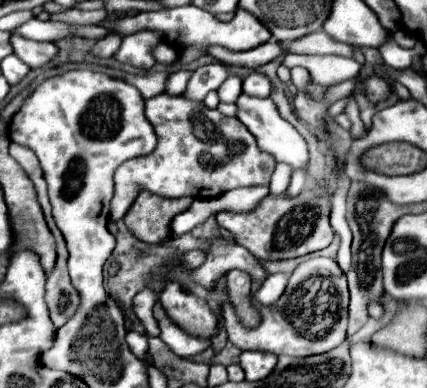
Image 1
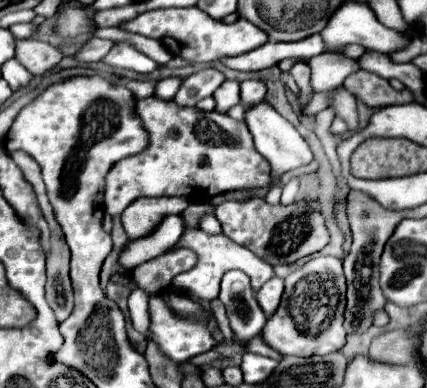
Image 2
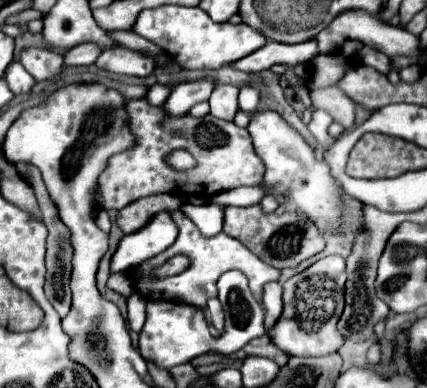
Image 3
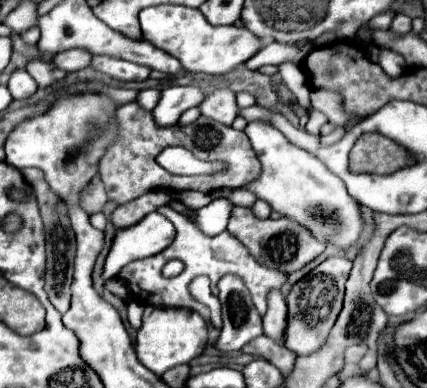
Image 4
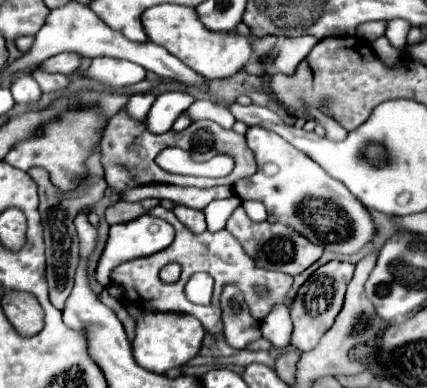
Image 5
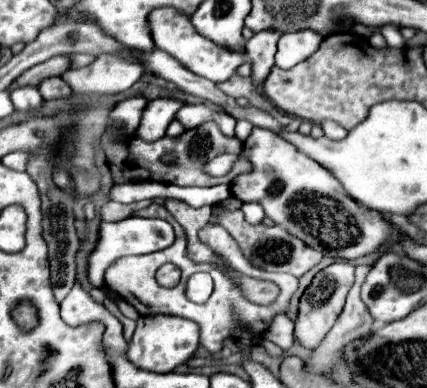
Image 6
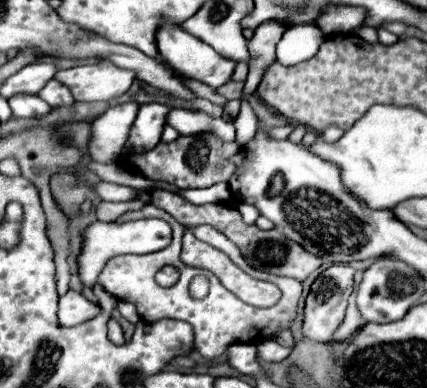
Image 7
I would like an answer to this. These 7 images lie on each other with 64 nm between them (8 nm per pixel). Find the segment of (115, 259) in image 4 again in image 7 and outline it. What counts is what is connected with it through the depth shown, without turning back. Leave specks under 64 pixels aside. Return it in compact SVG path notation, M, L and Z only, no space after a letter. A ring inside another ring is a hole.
M132 220L132 222L94 222L84 230L82 250L78 260L78 276L84 286L94 286L100 274L100 268L108 262L108 258L118 254L150 254L166 248L172 240L172 228L166 220Z

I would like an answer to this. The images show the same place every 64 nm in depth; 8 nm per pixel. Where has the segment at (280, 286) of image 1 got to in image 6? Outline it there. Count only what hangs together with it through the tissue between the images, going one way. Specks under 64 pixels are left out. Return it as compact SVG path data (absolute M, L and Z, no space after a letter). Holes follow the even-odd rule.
M282 314L272 320L272 326L262 334L262 338L278 344L282 350L288 350L294 344L294 322Z

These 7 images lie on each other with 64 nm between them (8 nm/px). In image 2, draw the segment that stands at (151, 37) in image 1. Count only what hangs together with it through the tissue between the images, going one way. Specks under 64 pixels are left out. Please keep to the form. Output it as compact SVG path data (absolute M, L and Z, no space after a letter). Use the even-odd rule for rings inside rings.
M124 42L114 44L112 52L108 52L108 56L104 56L102 62L112 68L134 70L138 74L150 74L158 66L152 58L148 58L146 54L138 52L136 48L132 48L130 44L124 44Z

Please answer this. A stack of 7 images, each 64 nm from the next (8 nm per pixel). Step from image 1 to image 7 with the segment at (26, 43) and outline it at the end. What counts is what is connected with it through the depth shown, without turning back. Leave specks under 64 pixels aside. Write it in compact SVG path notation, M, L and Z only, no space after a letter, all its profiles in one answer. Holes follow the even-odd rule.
M50 80L38 94L44 102L48 102L52 108L60 108L60 106L72 106L74 98L70 94L70 90L60 84L58 80Z

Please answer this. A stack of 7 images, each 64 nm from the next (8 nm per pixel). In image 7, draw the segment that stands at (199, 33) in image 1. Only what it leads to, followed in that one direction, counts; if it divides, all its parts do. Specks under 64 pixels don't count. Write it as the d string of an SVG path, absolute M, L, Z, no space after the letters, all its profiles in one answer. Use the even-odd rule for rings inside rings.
M166 24L160 26L158 34L156 34L156 42L158 42L158 52L160 58L178 74L184 76L188 80L200 80L204 84L208 84L212 90L218 90L222 84L226 84L234 72L234 62L222 58L220 54L216 54L208 44L204 44L202 40L194 38L192 34L184 32L180 26L174 24Z

